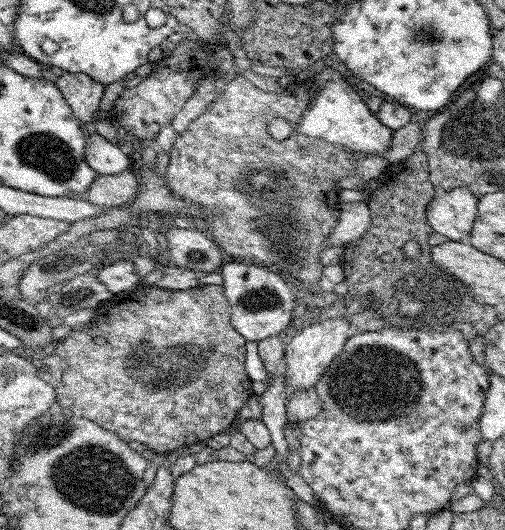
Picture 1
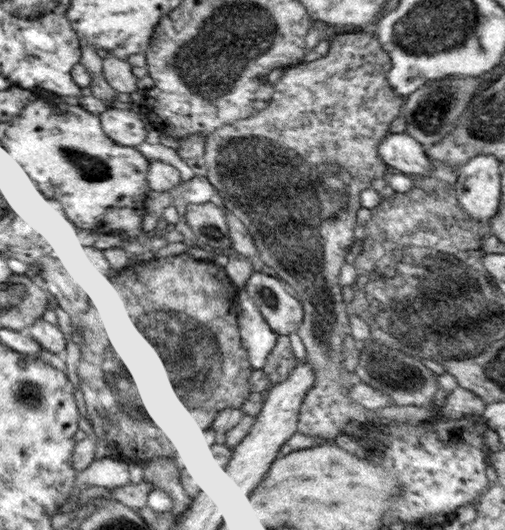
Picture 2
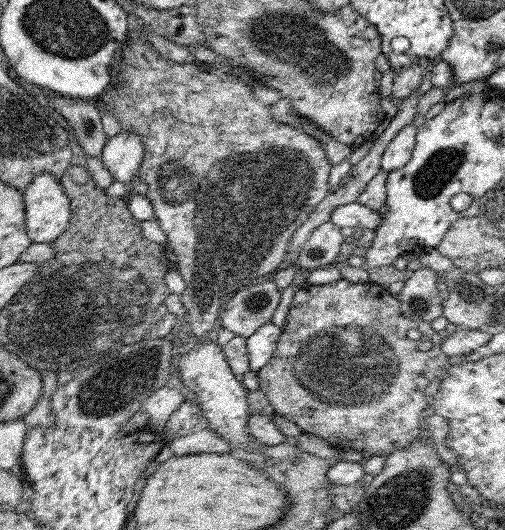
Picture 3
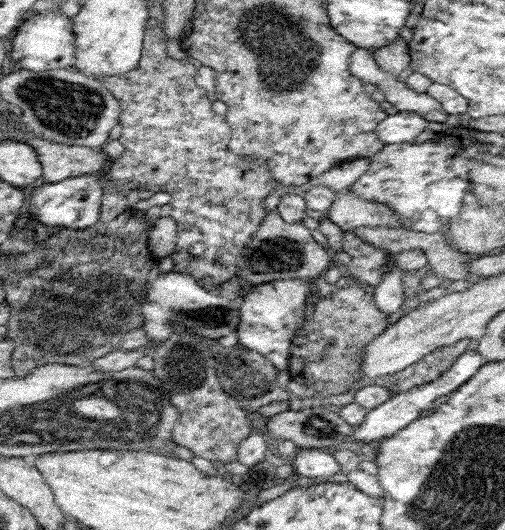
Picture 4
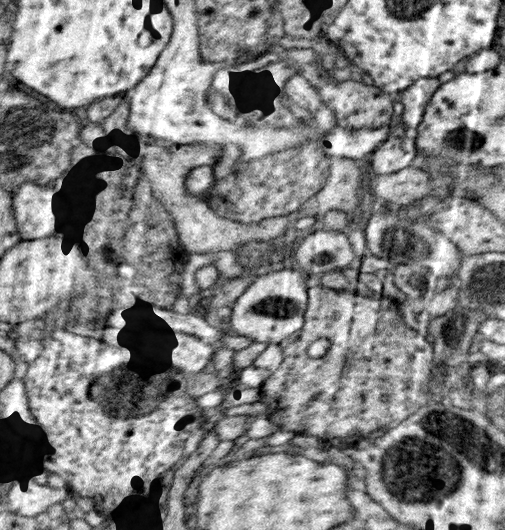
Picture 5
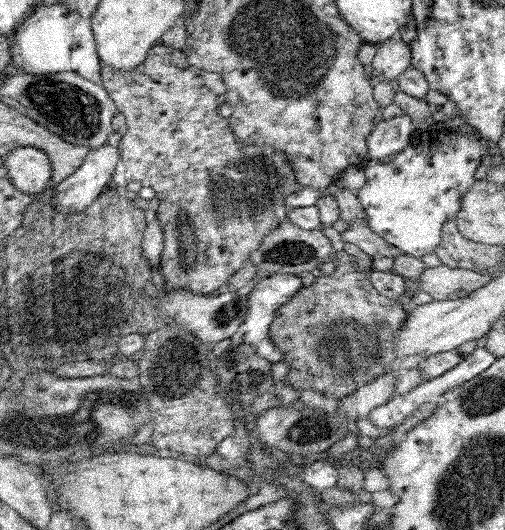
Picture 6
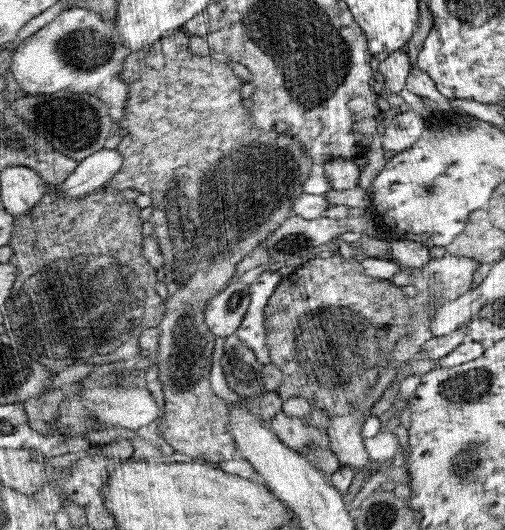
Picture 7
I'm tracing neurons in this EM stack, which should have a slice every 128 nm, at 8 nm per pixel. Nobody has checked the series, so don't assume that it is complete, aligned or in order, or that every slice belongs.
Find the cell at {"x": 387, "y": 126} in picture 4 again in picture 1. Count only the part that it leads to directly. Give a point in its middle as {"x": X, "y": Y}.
{"x": 105, "y": 157}

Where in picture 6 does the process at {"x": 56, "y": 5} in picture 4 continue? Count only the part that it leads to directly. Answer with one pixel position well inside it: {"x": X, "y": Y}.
{"x": 85, "y": 0}

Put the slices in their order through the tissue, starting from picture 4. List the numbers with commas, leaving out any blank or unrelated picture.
4, 6, 7, 2, 3, 1, 5

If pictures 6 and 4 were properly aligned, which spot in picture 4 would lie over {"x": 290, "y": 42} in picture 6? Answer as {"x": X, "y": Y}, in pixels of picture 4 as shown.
{"x": 288, "y": 48}

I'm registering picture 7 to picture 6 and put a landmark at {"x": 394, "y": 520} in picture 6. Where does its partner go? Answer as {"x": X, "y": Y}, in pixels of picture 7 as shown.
{"x": 396, "y": 510}

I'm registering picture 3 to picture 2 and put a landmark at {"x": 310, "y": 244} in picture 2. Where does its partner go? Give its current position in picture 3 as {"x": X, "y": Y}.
{"x": 210, "y": 255}

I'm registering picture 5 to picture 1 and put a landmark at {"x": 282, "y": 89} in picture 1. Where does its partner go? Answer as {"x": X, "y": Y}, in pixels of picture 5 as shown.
{"x": 223, "y": 81}

